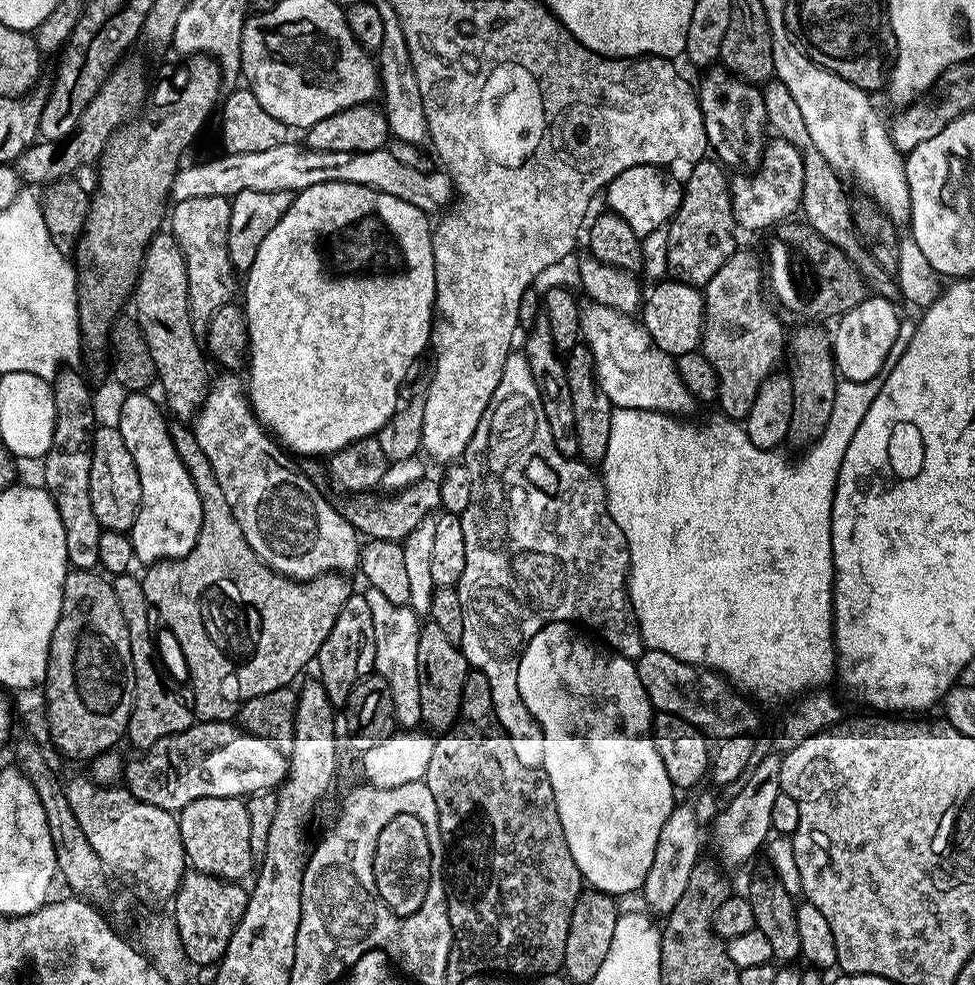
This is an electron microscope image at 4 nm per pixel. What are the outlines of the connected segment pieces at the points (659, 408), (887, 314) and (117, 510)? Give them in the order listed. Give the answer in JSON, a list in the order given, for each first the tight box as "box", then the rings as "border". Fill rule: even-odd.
[{"box":[580,302,694,417],"border":[[[591,302],[580,310],[580,335],[596,363],[596,381],[610,398],[613,409],[650,410],[683,417],[694,407],[690,390],[682,386],[675,359],[661,350],[644,329],[643,323],[632,321],[631,315]]]},{"box":[832,294,902,381],"border":[[[872,294],[837,319],[838,326],[832,334],[833,356],[837,373],[843,379],[866,381],[881,375],[887,365],[890,349],[898,338],[898,326],[902,319],[895,307],[897,305],[893,301]]]},{"box":[90,427,142,533],"border":[[[97,427],[92,436],[92,465],[90,466],[90,502],[101,529],[110,532],[131,533],[140,509],[142,486],[138,482],[138,470],[130,450],[126,450],[126,438],[119,427]]]}]

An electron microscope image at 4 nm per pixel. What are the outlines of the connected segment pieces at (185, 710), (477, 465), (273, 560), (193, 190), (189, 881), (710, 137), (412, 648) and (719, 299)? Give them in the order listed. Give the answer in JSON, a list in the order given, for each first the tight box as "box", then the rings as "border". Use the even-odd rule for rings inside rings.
[{"box":[111,574,194,750],"border":[[[125,574],[115,577],[111,585],[118,598],[118,610],[122,610],[122,618],[126,618],[126,634],[130,634],[134,695],[126,740],[127,743],[132,743],[136,750],[145,750],[154,746],[160,738],[186,731],[194,723],[194,712],[185,693],[183,696],[176,689],[175,682],[160,669],[160,664],[156,661],[156,644],[152,641],[153,617],[150,615],[150,605],[143,583],[137,577],[135,580],[132,574]]]},{"box":[454,350,646,769],"border":[[[513,350],[509,352],[506,358],[506,366],[502,366],[502,378],[498,382],[498,390],[494,390],[494,394],[482,414],[482,422],[478,422],[478,430],[474,430],[474,438],[470,438],[468,449],[464,451],[462,457],[462,463],[470,470],[470,499],[466,510],[460,514],[462,534],[465,535],[466,565],[465,569],[462,570],[459,582],[454,586],[458,594],[458,602],[462,602],[462,638],[458,647],[475,671],[486,674],[486,678],[490,682],[490,694],[494,698],[496,723],[503,728],[505,736],[510,738],[518,762],[522,762],[522,766],[527,768],[543,769],[546,758],[546,742],[542,738],[542,730],[536,724],[535,718],[530,714],[530,710],[526,710],[526,702],[522,702],[518,694],[520,653],[530,642],[530,638],[534,638],[534,634],[538,634],[538,630],[542,626],[552,624],[555,620],[563,620],[575,622],[585,629],[593,628],[597,632],[595,635],[607,647],[618,654],[622,654],[627,660],[635,662],[640,659],[640,655],[646,649],[644,639],[640,636],[640,627],[636,621],[632,603],[628,597],[628,547],[626,546],[626,538],[622,538],[622,530],[618,530],[618,522],[614,522],[614,518],[610,518],[601,473],[593,465],[585,464],[579,458],[563,456],[556,449],[556,443],[550,430],[550,422],[546,418],[546,410],[542,406],[540,391],[534,382],[534,374],[530,374],[530,362],[523,351]]]},{"box":[194,375,362,580],"border":[[[220,375],[224,376],[218,377],[217,380],[215,377],[211,381],[208,397],[205,398],[204,405],[200,407],[200,411],[194,417],[194,431],[198,440],[198,446],[202,446],[202,454],[206,454],[206,458],[210,458],[210,466],[214,466],[214,478],[218,478],[218,486],[222,486],[222,491],[226,494],[226,502],[230,502],[230,510],[234,510],[234,518],[238,518],[238,526],[242,526],[242,534],[246,538],[246,542],[263,564],[268,565],[268,567],[282,573],[284,576],[289,576],[291,580],[313,580],[315,576],[324,576],[327,572],[335,572],[337,574],[351,573],[351,568],[355,569],[360,563],[362,547],[361,537],[358,535],[351,519],[345,516],[339,507],[335,508],[302,473],[295,472],[294,469],[287,468],[286,465],[279,464],[276,461],[280,456],[281,449],[278,447],[277,441],[265,431],[260,421],[256,419],[249,401],[242,395],[241,383],[239,386],[236,381],[228,377],[231,375]]]},{"box":[171,141,454,214],"border":[[[288,141],[282,146],[274,146],[273,149],[225,153],[222,158],[214,158],[192,166],[185,165],[176,173],[172,183],[171,197],[177,200],[185,200],[190,197],[222,197],[229,198],[241,193],[242,190],[258,190],[259,192],[297,192],[308,189],[310,186],[321,185],[322,182],[354,182],[358,186],[370,186],[374,190],[382,190],[386,194],[394,194],[402,198],[402,202],[410,202],[410,206],[418,206],[418,210],[429,214],[440,214],[444,208],[453,203],[454,185],[447,172],[435,170],[433,172],[420,173],[411,166],[404,166],[392,155],[387,147],[378,150],[370,150],[369,153],[342,153],[338,151],[314,151],[312,148]]]},{"box":[171,870,249,966],"border":[[[195,870],[185,871],[184,877],[171,901],[171,919],[176,921],[176,929],[180,935],[180,941],[184,947],[184,953],[188,955],[193,965],[209,964],[215,966],[220,959],[229,955],[228,943],[232,935],[237,935],[240,920],[248,909],[249,889],[243,883],[234,880],[219,880],[205,872]]]},{"box":[696,68,769,169],"border":[[[724,68],[709,69],[704,75],[696,93],[709,149],[713,153],[716,151],[715,159],[729,169],[755,169],[764,159],[764,146],[768,140],[769,124],[763,91]]]},{"box":[366,587,422,730],"border":[[[369,587],[366,592],[370,606],[370,618],[374,620],[374,672],[390,686],[390,698],[394,698],[394,714],[397,725],[404,730],[416,730],[422,724],[420,679],[418,678],[418,638],[421,623],[411,607],[395,605],[378,590]]]},{"box":[700,250,786,422],"border":[[[738,250],[724,263],[722,270],[718,270],[718,274],[714,274],[714,278],[710,278],[710,282],[705,284],[702,289],[704,293],[704,337],[700,339],[700,348],[706,359],[710,362],[710,366],[714,366],[714,370],[718,374],[718,398],[716,399],[716,404],[718,405],[719,411],[727,416],[728,419],[737,422],[747,421],[750,410],[754,406],[754,398],[758,398],[758,390],[764,385],[764,381],[777,371],[776,363],[778,363],[779,360],[781,363],[782,357],[786,352],[786,328],[784,332],[783,326],[780,325],[780,322],[782,323],[781,317],[779,315],[776,317],[775,314],[772,313],[773,305],[771,303],[768,305],[767,302],[764,301],[764,294],[766,295],[765,288],[766,284],[762,279],[762,270],[760,274],[759,258],[752,252]]]}]

